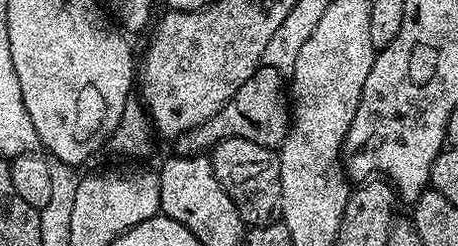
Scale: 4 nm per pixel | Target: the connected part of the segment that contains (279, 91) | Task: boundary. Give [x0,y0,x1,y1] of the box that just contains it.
[173,65,290,155]

